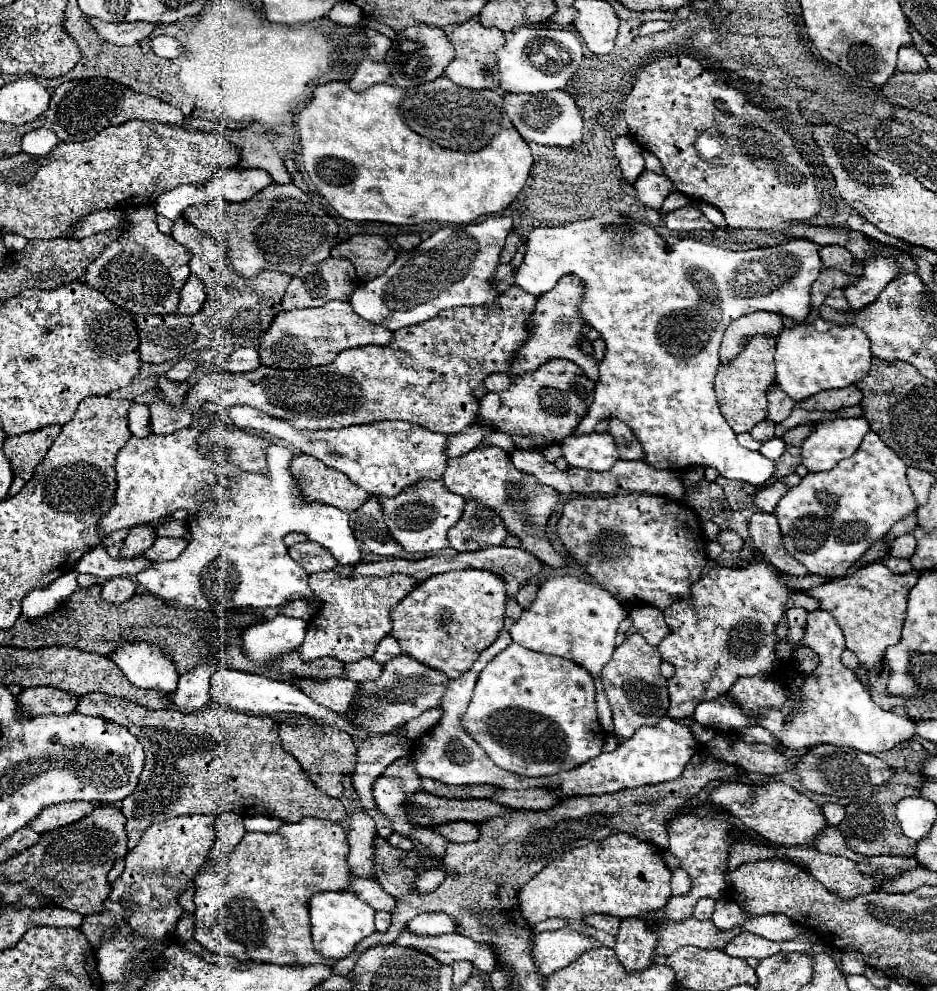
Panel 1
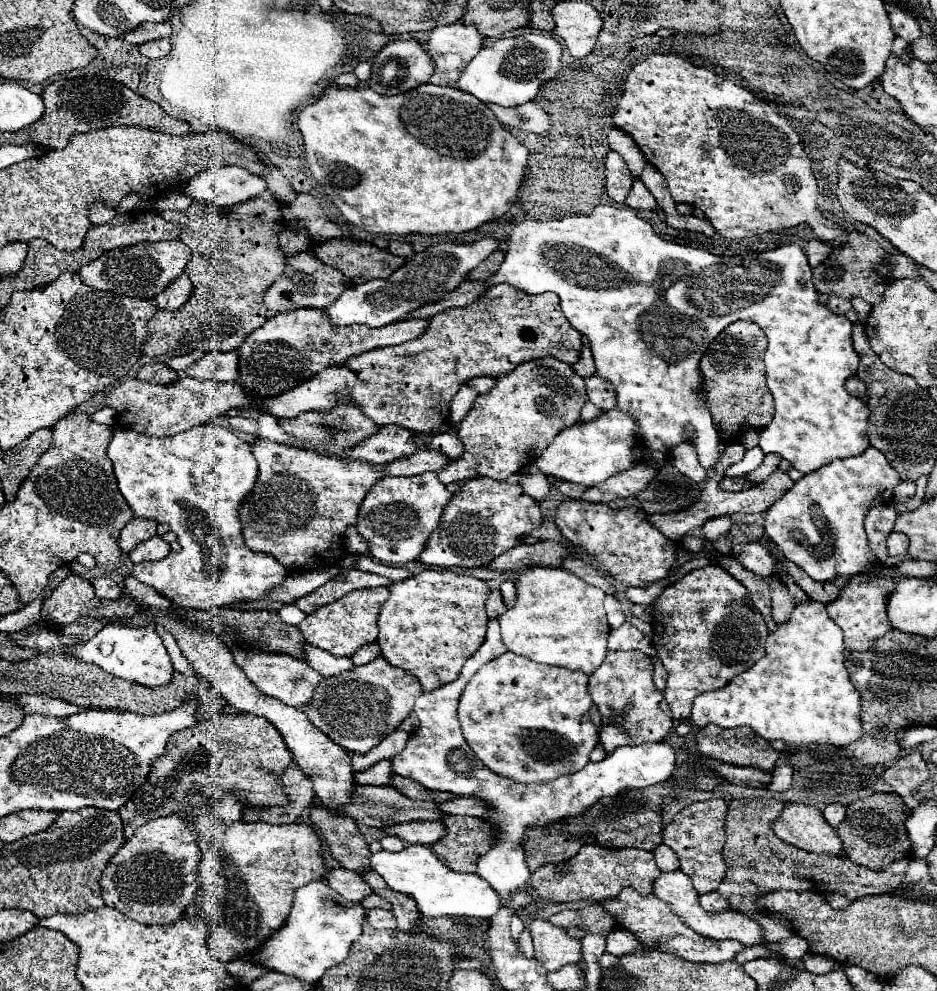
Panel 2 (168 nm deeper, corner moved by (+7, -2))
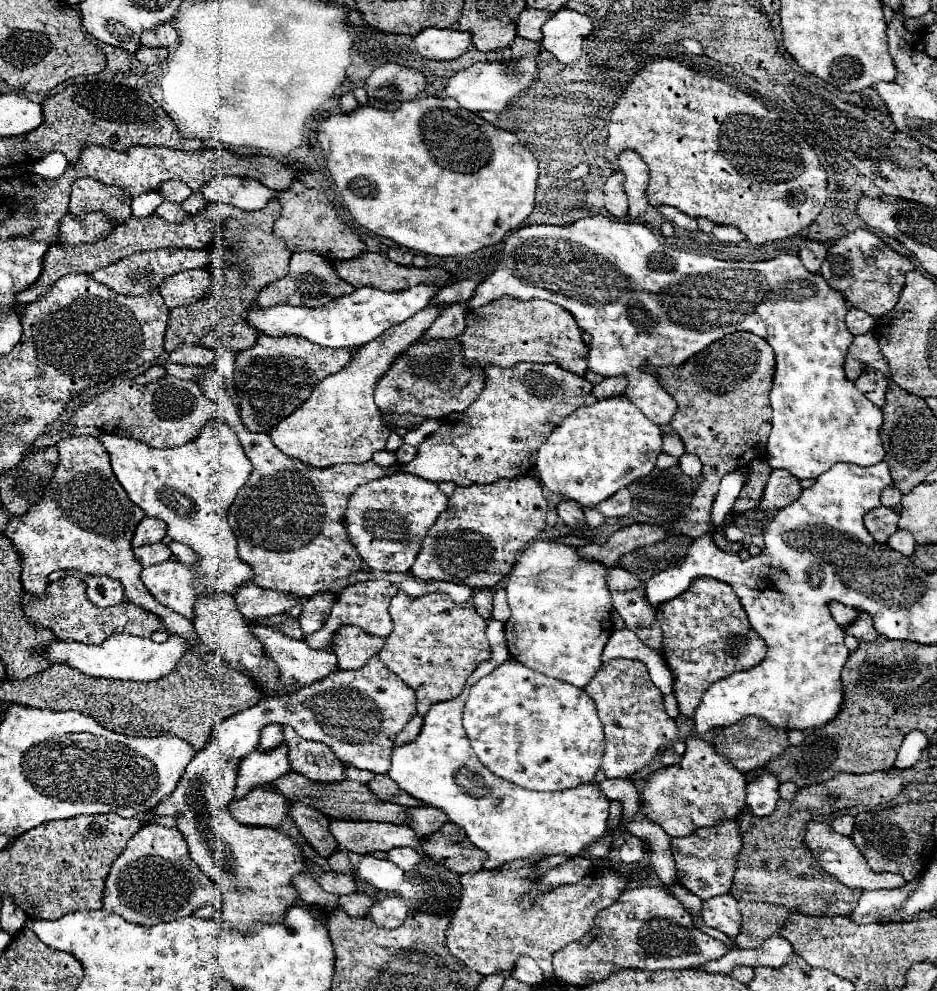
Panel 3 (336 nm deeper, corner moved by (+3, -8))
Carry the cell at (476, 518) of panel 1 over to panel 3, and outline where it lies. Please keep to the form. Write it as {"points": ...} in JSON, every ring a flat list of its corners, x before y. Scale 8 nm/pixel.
{"points":[[522,474,514,480,498,480,492,484,472,484,468,488,456,488,450,496,450,506,438,516,422,542,422,550,410,568,410,574,422,580,446,580,466,584,470,588,496,586,514,566,516,556,536,538,544,536,548,504,542,494,542,482,530,474]]}

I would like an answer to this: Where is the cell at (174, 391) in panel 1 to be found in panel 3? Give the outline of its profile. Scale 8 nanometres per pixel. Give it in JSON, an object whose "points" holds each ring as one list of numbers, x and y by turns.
{"points":[[156,364,156,366,148,368,144,374,136,376,134,382,138,382,138,384,150,384,150,382,154,382,154,380,160,380,162,376,166,376,166,368,160,366,160,364]]}

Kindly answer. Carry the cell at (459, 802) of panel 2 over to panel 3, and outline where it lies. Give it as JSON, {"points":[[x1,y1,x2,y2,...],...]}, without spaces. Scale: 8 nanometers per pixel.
{"points":[[430,806,408,808,408,814,410,814,408,826,414,828,418,832,418,836,430,836,438,828,442,828,442,824,448,822,446,812,442,812,440,808,430,808]]}

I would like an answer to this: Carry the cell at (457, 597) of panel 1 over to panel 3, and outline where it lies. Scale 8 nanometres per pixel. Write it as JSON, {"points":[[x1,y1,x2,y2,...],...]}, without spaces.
{"points":[[398,590,390,604,390,616,394,630,386,636,378,658,398,674,404,684,414,688,418,712,426,712,432,704,458,696,476,664,490,656,486,620,474,612,472,598,464,604,456,604,444,592,428,592,412,598]]}

